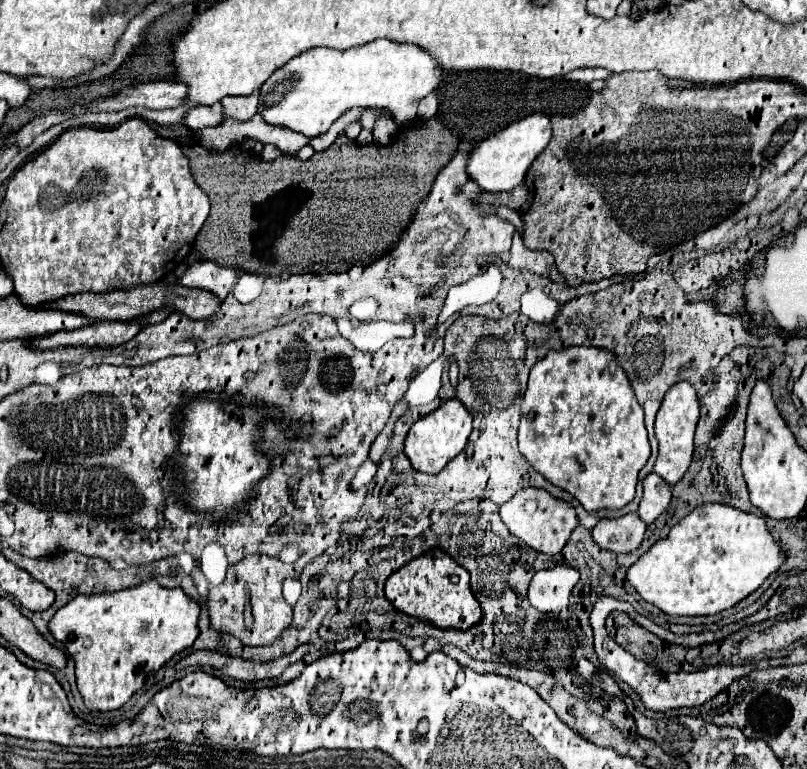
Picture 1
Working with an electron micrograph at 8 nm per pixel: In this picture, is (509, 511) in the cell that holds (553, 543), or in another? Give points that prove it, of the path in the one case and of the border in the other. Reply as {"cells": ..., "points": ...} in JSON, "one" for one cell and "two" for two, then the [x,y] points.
{"cells":"one","points":[[534,522]]}

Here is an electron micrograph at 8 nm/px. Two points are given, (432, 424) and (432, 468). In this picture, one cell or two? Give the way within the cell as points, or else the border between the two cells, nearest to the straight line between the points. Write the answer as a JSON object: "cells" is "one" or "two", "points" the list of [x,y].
{"cells":"one","points":[[419,449]]}

